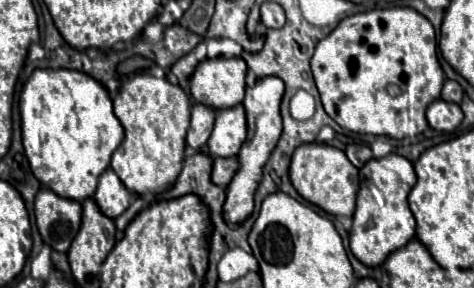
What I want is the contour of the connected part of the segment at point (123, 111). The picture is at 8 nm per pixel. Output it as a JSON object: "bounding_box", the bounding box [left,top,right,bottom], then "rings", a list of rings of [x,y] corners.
{"bounding_box":[110,74,190,192],"rings":[[[134,74],[122,82],[120,92],[114,98],[114,114],[122,122],[126,138],[116,148],[110,166],[130,192],[162,192],[174,184],[182,170],[190,108],[188,94],[166,76],[156,78],[152,74]]]}

